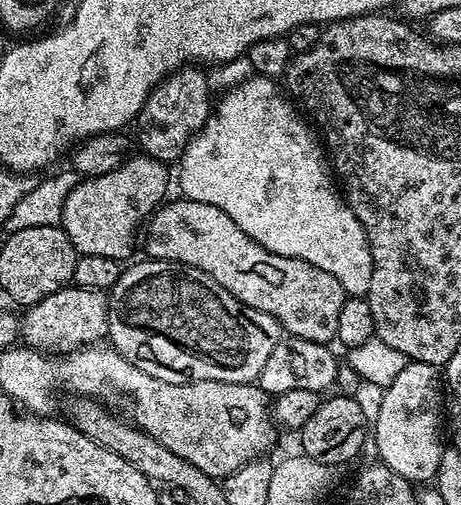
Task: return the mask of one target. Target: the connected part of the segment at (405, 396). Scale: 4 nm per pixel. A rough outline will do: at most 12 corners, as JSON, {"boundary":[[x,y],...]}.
{"boundary":[[408,362],[373,414],[378,459],[434,481],[445,447],[436,365]]}

